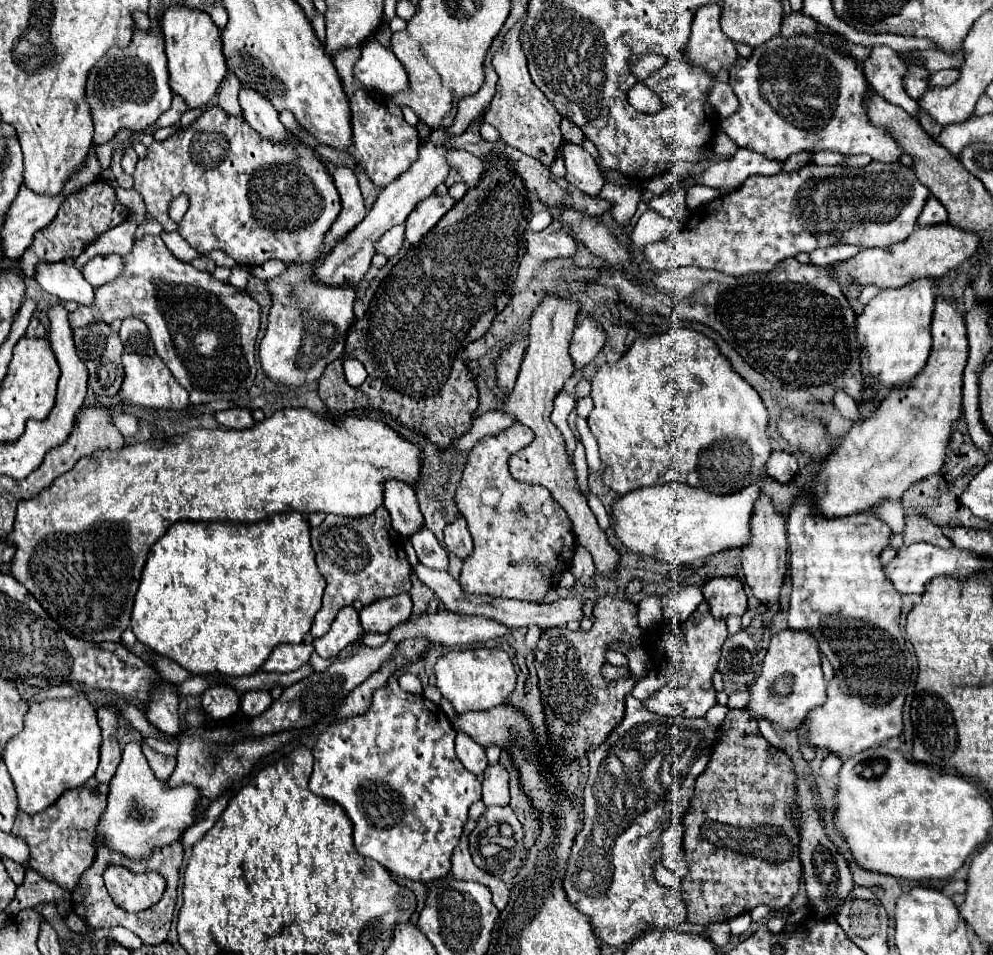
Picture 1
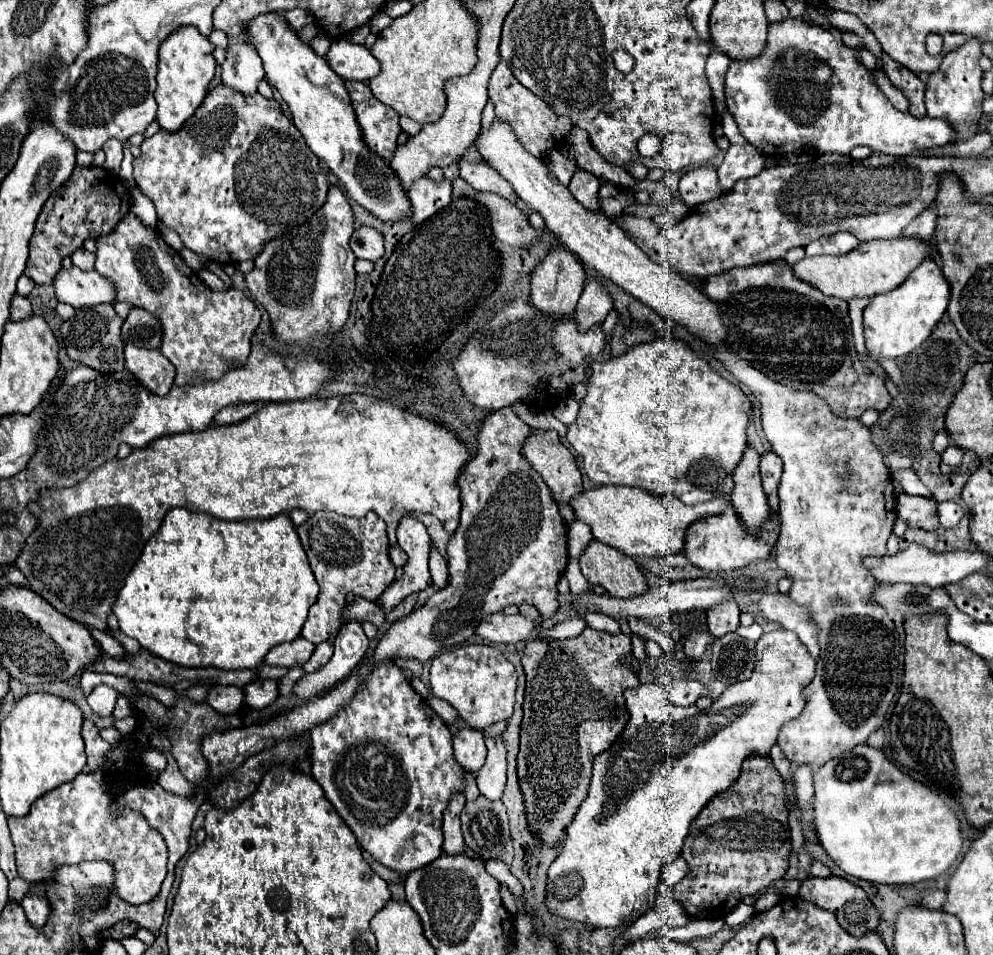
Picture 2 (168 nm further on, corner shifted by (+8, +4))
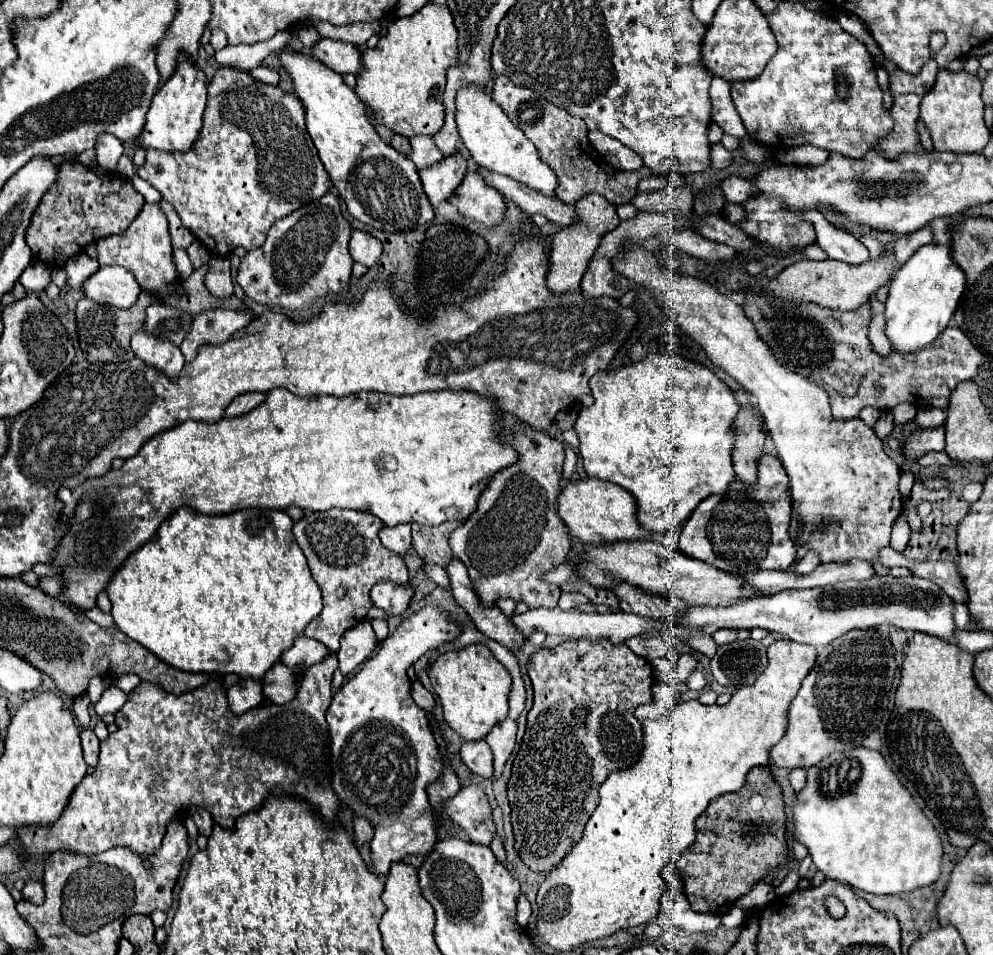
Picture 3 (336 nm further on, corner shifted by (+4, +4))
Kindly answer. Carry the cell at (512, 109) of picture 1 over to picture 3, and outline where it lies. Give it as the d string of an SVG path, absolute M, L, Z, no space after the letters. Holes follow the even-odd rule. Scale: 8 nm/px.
M499 75L495 79L493 87L493 99L497 105L505 111L505 115L513 121L515 127L519 127L527 139L537 147L539 157L543 163L547 163L555 175L557 175L557 189L555 193L563 203L577 203L581 197L589 193L603 195L611 205L623 205L631 203L631 199L637 195L637 183L653 172L643 166L641 171L615 171L611 165L607 165L599 153L593 149L593 145L587 139L587 125L581 121L581 117L569 115L563 107L551 105L541 95L535 95L527 87L517 87L513 81L505 75Z

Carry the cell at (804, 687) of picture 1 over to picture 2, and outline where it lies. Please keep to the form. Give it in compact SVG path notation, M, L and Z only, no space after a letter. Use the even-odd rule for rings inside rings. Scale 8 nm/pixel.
M777 629L763 633L757 641L757 661L751 677L727 687L725 693L705 711L699 711L695 705L673 705L661 695L661 689L655 687L655 683L643 683L635 689L627 689L627 727L603 755L599 753L593 759L587 799L579 805L573 823L567 827L559 857L549 867L547 907L565 919L603 929L631 925L651 911L657 899L661 869L667 861L673 861L681 853L691 819L707 801L725 791L739 777L741 763L749 753L769 753L783 723L795 719L803 711L803 689L811 683L813 675L815 661L807 653L807 647L799 641L799 637L795 637L795 633ZM627 749L637 753L637 757L631 759L631 775L619 775L621 767L613 765Z

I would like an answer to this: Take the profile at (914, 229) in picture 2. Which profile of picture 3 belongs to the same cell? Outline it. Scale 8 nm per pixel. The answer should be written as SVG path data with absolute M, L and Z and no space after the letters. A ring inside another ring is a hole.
M923 227L915 233L909 233L909 235L901 235L899 239L893 241L893 255L897 259L897 265L903 265L919 247L923 247L925 243L931 243L933 241L933 231L931 227Z

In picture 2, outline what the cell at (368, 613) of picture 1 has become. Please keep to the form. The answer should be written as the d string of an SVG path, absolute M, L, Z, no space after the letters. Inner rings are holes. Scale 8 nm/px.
M409 515L401 517L397 527L397 541L399 547L407 553L408 560L403 567L399 587L389 587L379 597L379 603L387 603L387 613L393 611L413 591L422 591L432 584L428 564L431 539L425 525Z

